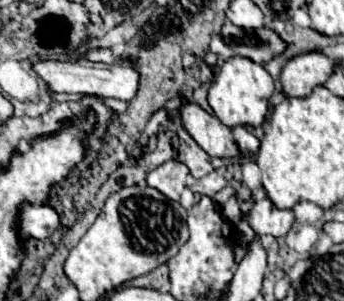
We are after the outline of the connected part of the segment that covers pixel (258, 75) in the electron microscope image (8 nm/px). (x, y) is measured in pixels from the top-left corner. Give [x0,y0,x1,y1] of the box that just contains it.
[207,57,273,127]

